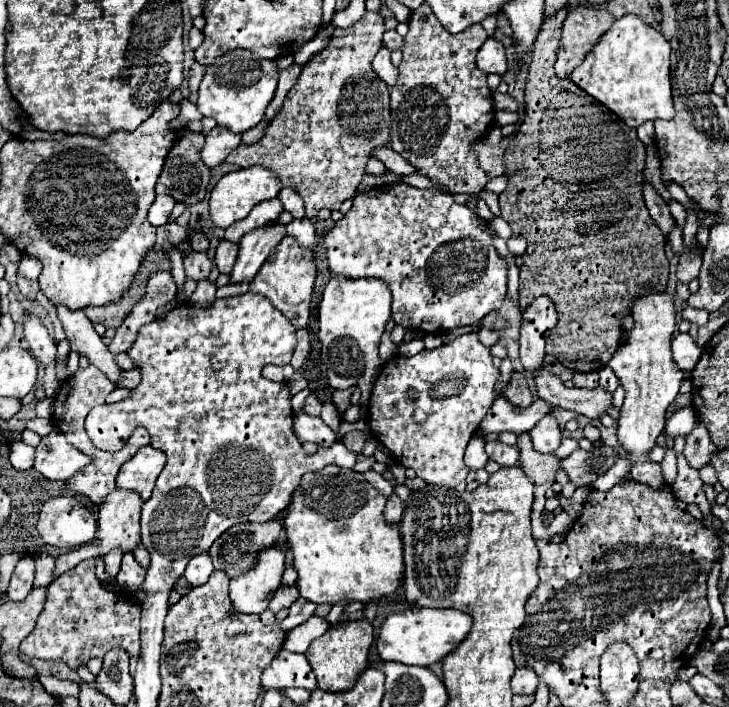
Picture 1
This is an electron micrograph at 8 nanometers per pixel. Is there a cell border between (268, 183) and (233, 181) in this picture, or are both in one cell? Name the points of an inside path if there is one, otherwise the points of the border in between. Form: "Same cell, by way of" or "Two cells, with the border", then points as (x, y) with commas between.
Same cell, by way of (250, 186)

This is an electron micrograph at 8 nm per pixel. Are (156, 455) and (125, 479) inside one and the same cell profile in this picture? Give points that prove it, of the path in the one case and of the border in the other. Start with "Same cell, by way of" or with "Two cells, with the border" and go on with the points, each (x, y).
Same cell, by way of (133, 478)

